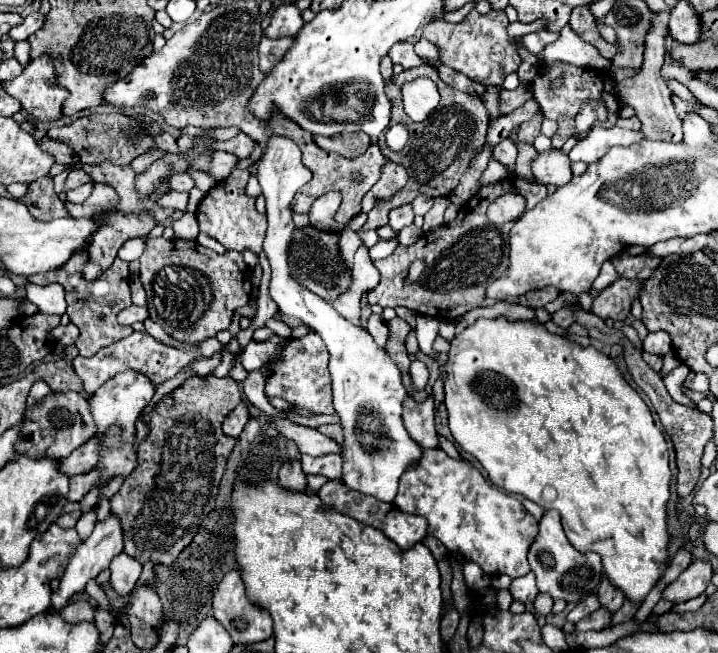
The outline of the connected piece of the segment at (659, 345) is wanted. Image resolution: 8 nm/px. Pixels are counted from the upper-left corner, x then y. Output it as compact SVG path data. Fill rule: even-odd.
M651 332L643 340L643 352L663 356L663 354L667 354L671 350L673 350L673 346L671 346L671 338L669 338L667 332Z

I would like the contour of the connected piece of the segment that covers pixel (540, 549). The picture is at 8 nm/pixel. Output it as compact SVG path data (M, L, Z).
M545 510L543 518L539 520L539 532L537 532L533 544L529 546L527 560L529 560L533 574L537 576L539 592L547 592L553 598L563 598L565 602L577 602L577 600L589 596L591 592L595 592L597 584L601 582L601 576L603 576L601 558L595 552L583 554L583 552L577 552L569 544L569 540L563 534L557 510Z

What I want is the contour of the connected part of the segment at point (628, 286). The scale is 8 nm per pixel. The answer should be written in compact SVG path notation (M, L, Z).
M617 278L611 286L607 286L599 296L593 300L591 312L603 320L625 320L627 314L631 312L631 302L633 298L639 296L641 284L639 280L627 280L627 278Z

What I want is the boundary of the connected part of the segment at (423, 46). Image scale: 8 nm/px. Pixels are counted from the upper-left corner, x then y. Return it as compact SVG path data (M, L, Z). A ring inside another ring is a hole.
M421 38L421 40L415 44L415 52L417 52L423 60L429 60L431 66L435 66L435 64L441 62L441 60L439 60L439 48L433 46L433 42L429 42L429 40L425 40L425 38Z

